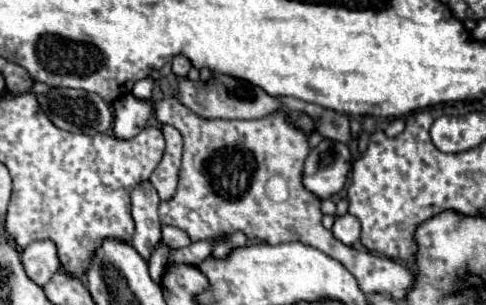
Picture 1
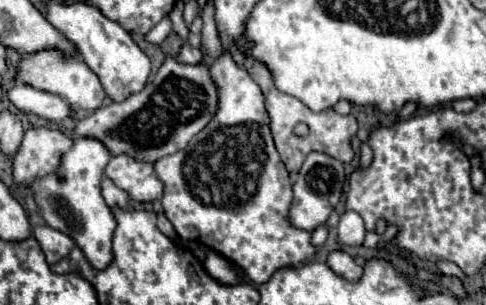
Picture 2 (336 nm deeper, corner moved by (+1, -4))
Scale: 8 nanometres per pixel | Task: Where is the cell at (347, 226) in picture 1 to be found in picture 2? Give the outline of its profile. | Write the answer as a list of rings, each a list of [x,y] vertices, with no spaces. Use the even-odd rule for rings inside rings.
[[[347,210],[347,212],[341,216],[341,220],[339,220],[337,232],[339,232],[339,240],[341,240],[343,244],[361,246],[361,244],[363,244],[363,238],[365,238],[363,218],[361,218],[357,212]]]

